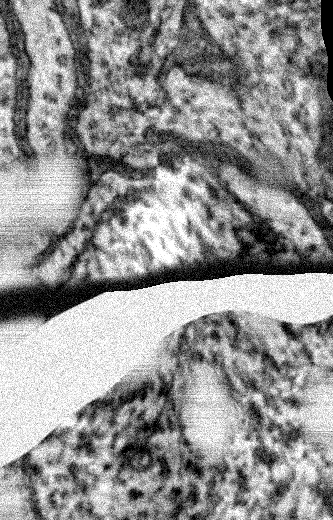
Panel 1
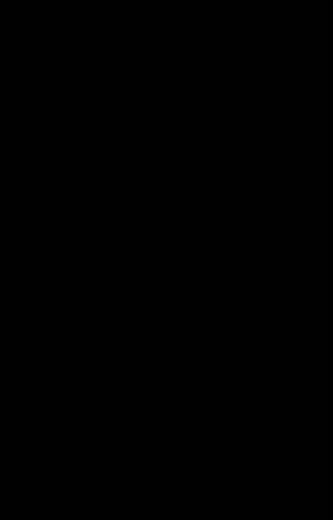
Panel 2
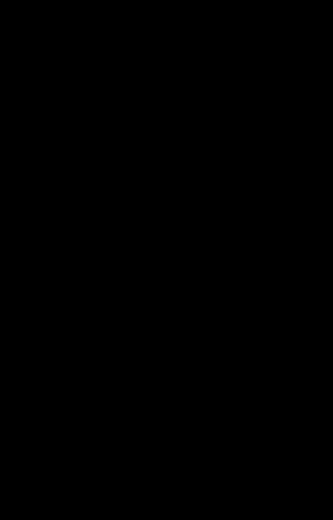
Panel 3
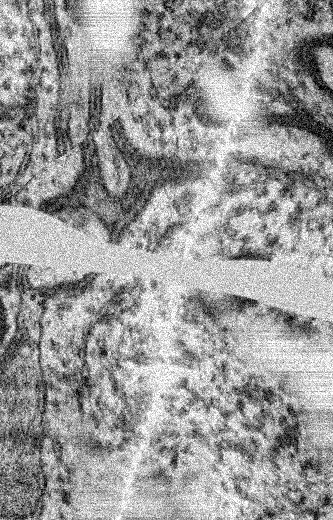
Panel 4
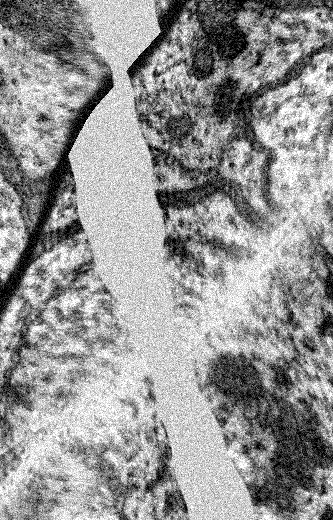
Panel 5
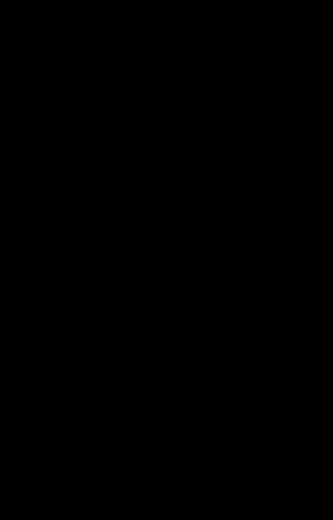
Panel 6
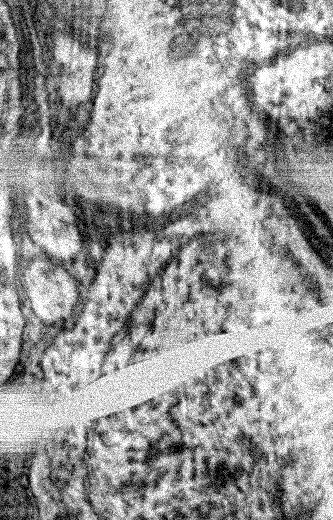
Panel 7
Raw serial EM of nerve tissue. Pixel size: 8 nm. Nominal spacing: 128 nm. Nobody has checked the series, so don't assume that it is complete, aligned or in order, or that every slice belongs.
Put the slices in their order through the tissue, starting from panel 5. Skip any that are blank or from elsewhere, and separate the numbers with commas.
5, 7, 4, 1

